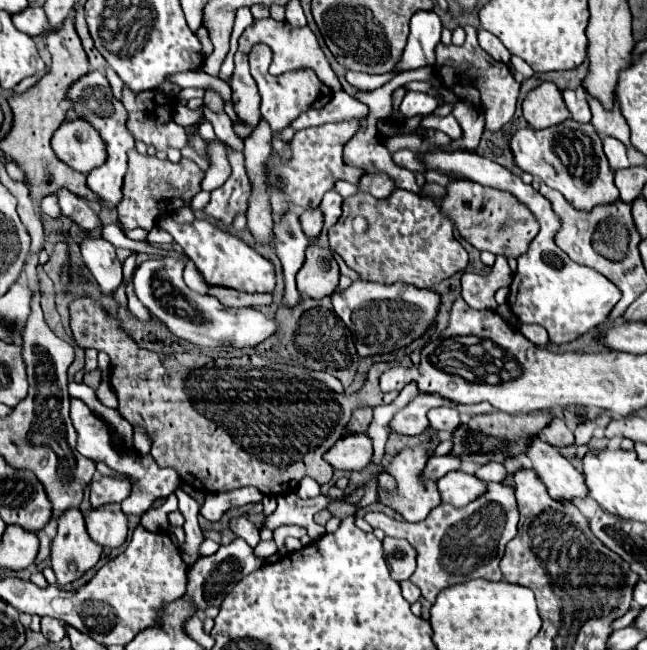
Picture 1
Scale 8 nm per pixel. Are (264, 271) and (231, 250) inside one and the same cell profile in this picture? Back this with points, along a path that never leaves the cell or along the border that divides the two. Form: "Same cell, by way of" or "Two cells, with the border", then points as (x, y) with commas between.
Same cell, by way of (246, 264)

